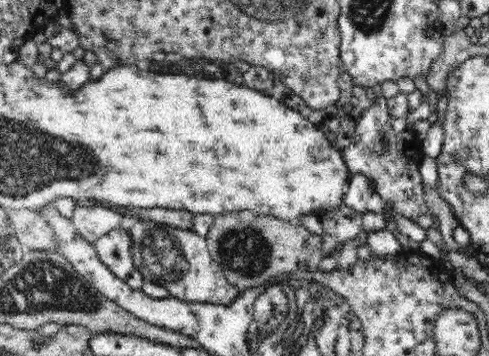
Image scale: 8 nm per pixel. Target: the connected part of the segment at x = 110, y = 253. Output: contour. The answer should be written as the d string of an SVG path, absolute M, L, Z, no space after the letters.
M124 229L110 231L94 244L98 258L116 278L122 279L132 290L141 290L144 272L138 270L130 254L130 234Z

